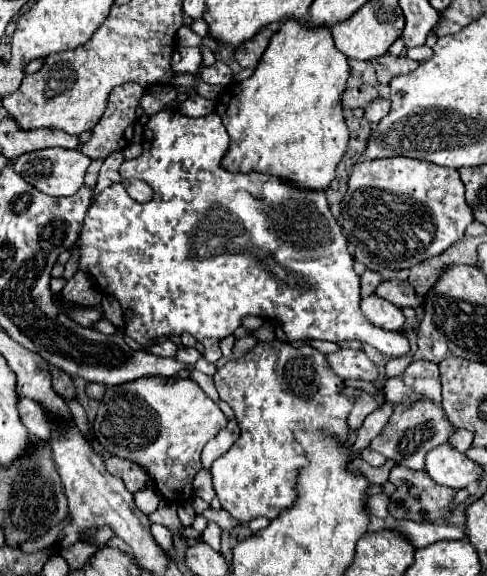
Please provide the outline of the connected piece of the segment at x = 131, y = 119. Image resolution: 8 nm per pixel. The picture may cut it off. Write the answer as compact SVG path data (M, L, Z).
M123 83L111 91L109 103L101 121L93 127L91 139L81 147L91 159L107 159L113 151L125 149L133 139L137 123L137 107L143 87L137 83Z

